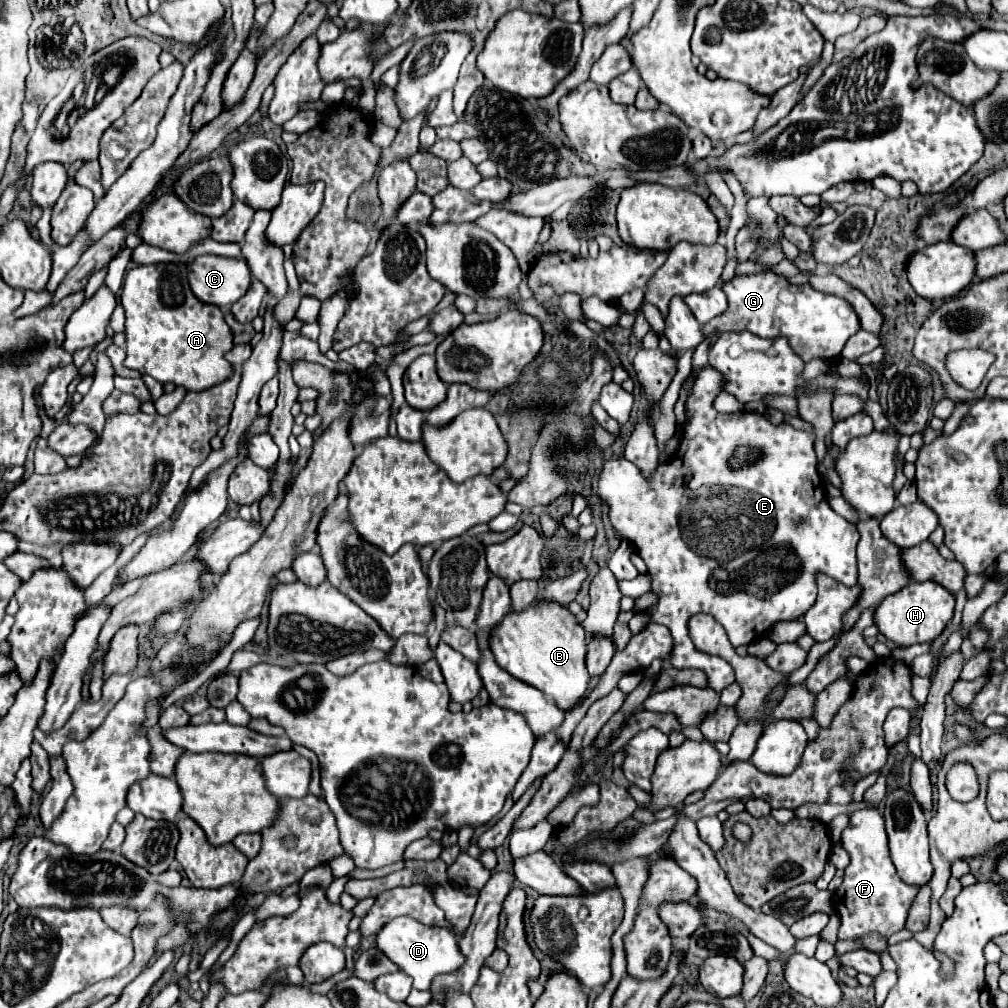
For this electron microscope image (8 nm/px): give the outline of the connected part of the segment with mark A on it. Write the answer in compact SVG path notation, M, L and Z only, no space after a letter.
M180 263L130 269L120 291L120 303L126 313L126 367L152 375L160 383L184 385L190 391L210 389L234 371L224 359L234 347L230 327L218 307L196 299Z

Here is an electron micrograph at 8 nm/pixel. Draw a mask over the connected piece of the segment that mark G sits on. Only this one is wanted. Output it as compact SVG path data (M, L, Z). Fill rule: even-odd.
M752 273L734 275L730 281L720 281L720 287L728 297L730 307L718 319L712 319L702 327L704 335L708 335L710 331L742 329L748 329L760 337L784 335L788 337L790 347L794 347L804 361L812 361L816 357L836 359L846 341L860 329L858 315L844 299L820 293L810 283L790 285L776 273Z

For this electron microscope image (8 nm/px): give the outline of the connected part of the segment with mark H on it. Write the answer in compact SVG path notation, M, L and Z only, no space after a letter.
M934 581L926 583L908 583L906 589L886 597L880 607L876 609L874 623L878 625L880 633L894 641L896 645L908 647L914 643L932 643L936 637L942 635L946 625L952 621L956 599L954 595Z

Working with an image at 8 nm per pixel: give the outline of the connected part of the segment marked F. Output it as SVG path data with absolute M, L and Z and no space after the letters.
M860 809L848 817L850 823L842 831L842 847L850 855L850 865L846 867L840 889L834 893L834 905L842 921L838 939L860 939L870 933L878 933L880 937L888 939L892 933L904 929L908 909L918 889L898 881L894 863L890 859L888 839L884 837L884 819L878 809Z

